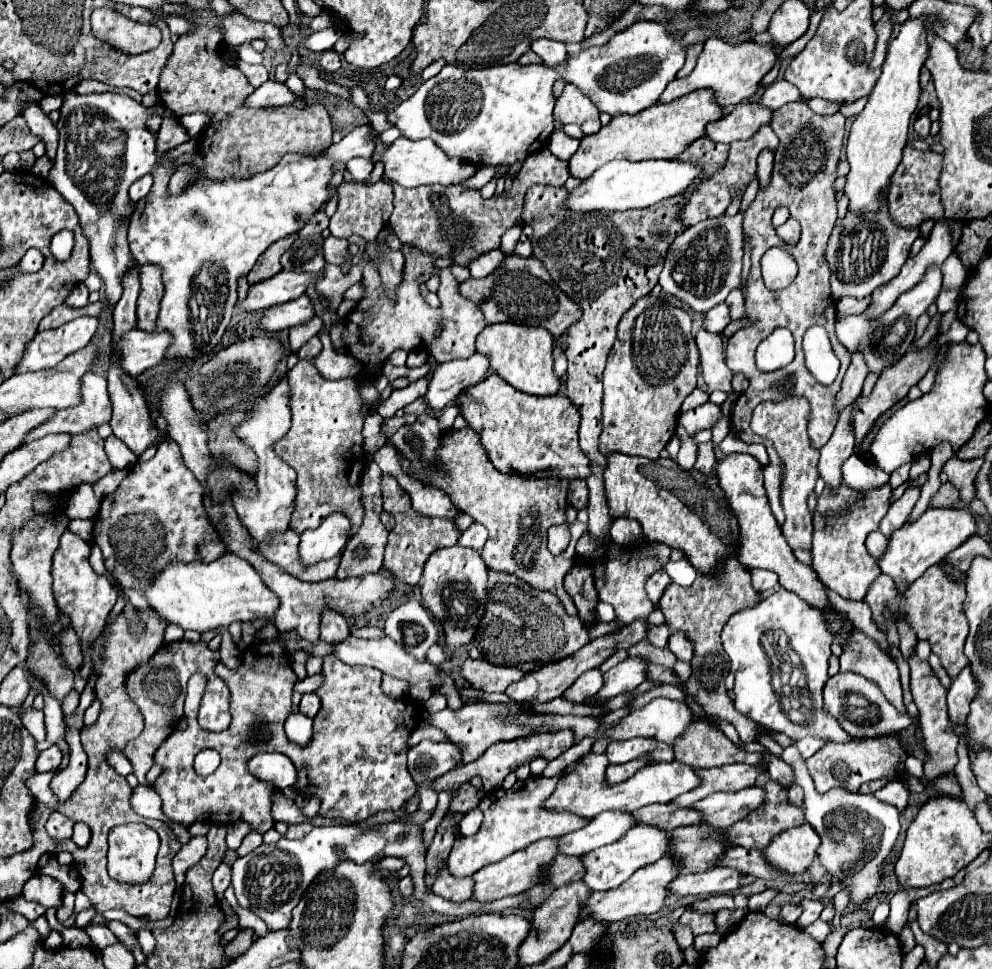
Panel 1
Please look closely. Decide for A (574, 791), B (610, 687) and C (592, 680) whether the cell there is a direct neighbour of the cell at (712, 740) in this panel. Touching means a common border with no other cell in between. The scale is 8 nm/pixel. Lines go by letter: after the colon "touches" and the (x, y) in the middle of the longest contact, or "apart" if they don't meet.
A: touches (685, 764)
B: apart
C: apart

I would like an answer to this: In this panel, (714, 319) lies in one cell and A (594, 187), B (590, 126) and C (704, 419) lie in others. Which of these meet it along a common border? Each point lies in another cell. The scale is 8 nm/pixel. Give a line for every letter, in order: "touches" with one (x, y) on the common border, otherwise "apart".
A: apart
B: apart
C: apart

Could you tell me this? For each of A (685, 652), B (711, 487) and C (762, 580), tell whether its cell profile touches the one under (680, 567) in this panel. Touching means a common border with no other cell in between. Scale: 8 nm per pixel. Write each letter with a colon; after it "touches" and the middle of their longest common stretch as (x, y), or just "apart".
A: apart
B: touches (691, 564)
C: apart

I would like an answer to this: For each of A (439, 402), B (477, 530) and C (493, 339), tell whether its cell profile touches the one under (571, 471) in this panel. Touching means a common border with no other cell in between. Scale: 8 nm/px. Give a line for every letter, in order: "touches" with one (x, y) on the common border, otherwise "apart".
A: touches (471, 386)
B: apart
C: touches (521, 390)

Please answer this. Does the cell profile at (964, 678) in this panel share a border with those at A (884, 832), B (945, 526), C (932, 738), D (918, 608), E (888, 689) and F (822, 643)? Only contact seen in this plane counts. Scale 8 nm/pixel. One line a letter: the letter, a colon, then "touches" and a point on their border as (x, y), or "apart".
A: apart
B: apart
C: touches (947, 708)
D: touches (960, 672)
E: apart
F: apart

